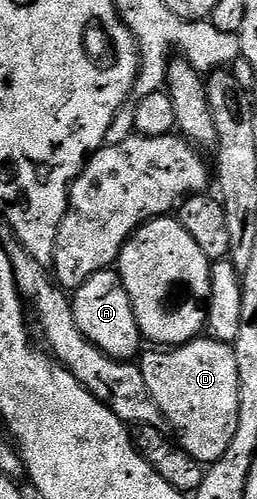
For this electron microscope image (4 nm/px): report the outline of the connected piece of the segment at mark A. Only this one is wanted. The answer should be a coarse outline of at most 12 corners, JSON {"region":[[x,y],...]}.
{"region":[[118,271],[74,289],[77,330],[118,360],[145,344]]}

